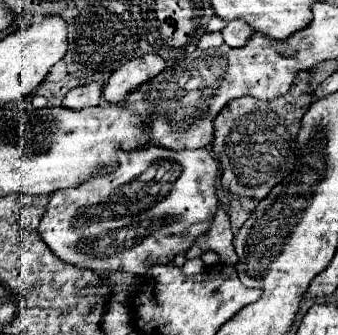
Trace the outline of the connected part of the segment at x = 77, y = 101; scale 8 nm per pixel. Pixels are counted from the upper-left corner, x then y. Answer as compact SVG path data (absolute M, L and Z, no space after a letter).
M105 79L91 81L81 87L69 89L69 93L63 99L63 107L69 109L83 109L83 107L95 107L101 101L101 89L105 87Z

